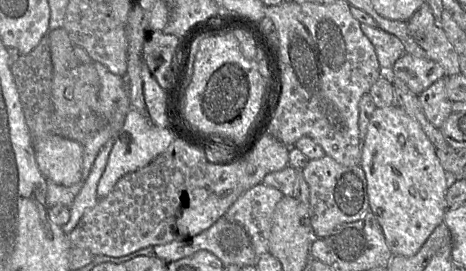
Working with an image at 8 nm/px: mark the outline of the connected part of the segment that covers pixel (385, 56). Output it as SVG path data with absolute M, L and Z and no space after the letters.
M361 24L361 29L374 45L379 64L383 70L392 70L398 59L407 53L404 44L395 35L367 24Z

